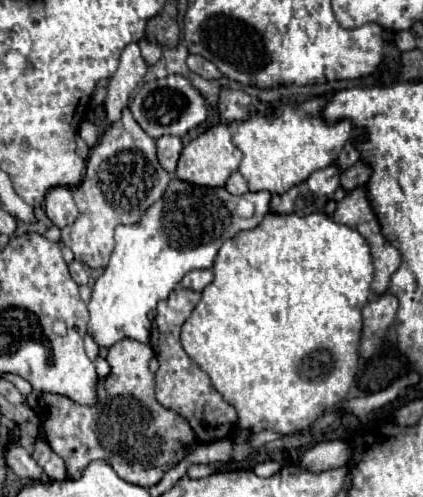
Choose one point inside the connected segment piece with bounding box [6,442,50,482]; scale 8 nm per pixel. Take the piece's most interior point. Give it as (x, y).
(24, 466)

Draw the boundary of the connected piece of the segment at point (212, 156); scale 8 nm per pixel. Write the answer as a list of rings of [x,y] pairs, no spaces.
[[[218,124],[212,126],[210,130],[206,130],[204,134],[200,134],[198,138],[194,138],[188,146],[184,146],[180,160],[178,160],[178,170],[176,170],[176,178],[196,184],[196,186],[210,186],[210,188],[222,188],[226,186],[228,178],[232,172],[238,170],[242,160],[242,152],[232,144],[232,136],[228,126]]]

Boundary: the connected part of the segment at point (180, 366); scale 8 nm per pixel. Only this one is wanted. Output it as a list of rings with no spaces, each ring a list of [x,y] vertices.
[[[184,286],[174,288],[172,296],[168,296],[168,300],[162,300],[158,304],[156,320],[154,320],[152,332],[150,332],[152,334],[150,346],[154,350],[154,356],[160,362],[160,368],[156,372],[156,400],[164,408],[174,410],[182,418],[186,418],[200,444],[210,444],[210,442],[232,436],[232,432],[238,424],[238,414],[236,414],[236,408],[230,406],[218,394],[218,390],[212,386],[210,378],[196,364],[192,364],[192,360],[188,358],[188,354],[184,352],[184,348],[180,344],[180,328],[188,320],[188,316],[192,314],[192,310],[200,302],[200,298],[202,298],[202,294],[194,292],[190,288],[184,288]]]

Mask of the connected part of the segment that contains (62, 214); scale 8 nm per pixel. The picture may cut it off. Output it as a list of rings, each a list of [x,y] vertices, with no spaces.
[[[52,188],[46,196],[46,208],[44,210],[46,210],[46,216],[58,228],[74,224],[78,218],[78,208],[74,204],[70,188]]]

